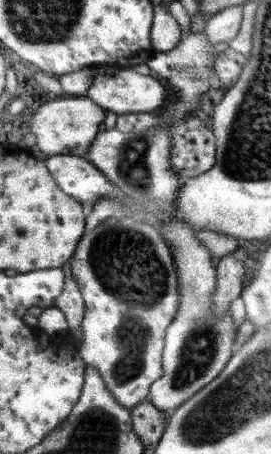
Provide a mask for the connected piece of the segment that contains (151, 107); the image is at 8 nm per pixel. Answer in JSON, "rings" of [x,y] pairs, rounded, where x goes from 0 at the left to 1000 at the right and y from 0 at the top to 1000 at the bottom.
{"rings":[[[491,150],[376,152],[347,163],[343,181],[321,196],[317,211],[373,240],[402,242],[432,253],[458,249],[568,249],[620,225],[616,192],[590,174],[557,165],[520,165]]]}

